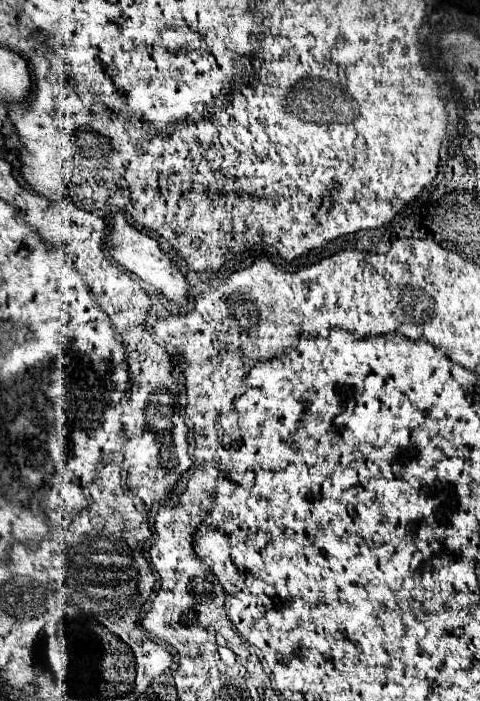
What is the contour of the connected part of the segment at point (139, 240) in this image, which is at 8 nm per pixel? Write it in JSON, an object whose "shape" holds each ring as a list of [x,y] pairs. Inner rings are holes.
{"shape":[[[121,213],[115,215],[111,243],[109,243],[109,253],[129,273],[133,273],[139,279],[151,283],[157,291],[163,291],[163,295],[167,299],[175,301],[177,305],[185,305],[187,303],[187,281],[185,281],[185,275],[181,273],[181,269],[177,267],[177,263],[161,249],[161,245],[153,237],[149,237],[147,233],[141,233],[133,225],[129,225],[127,219]]]}

